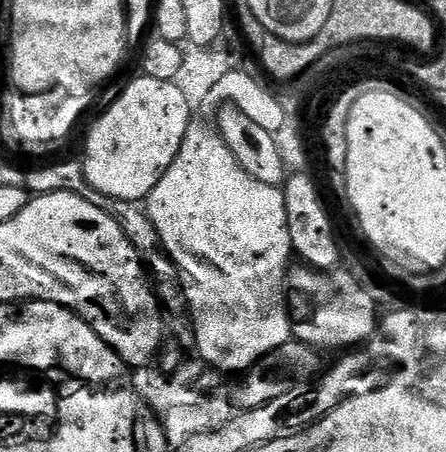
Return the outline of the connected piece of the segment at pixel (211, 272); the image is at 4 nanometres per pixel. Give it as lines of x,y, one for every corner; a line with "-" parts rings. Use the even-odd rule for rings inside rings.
200,119
192,121
190,127
187,128
182,147
179,148
178,155
175,156
174,163
170,163
170,167
164,172
162,179
158,179
154,191
150,191
150,195
146,199
146,212
150,223
154,223
154,227
158,231
160,241
164,244
164,252
168,254
169,259
180,270
184,299
188,303
192,329
197,335
196,353
199,360
205,366
211,367
213,365
214,368
221,369
224,373
239,375
245,369
249,369
258,359
265,357
270,351
274,351
288,341
293,340
294,321
293,318
288,318
288,305
284,302
284,289
286,290
286,278
289,276
294,254
292,252
292,240
290,239
290,227
286,219
283,188
267,186
266,183
254,179
254,176
248,175
239,166
232,151
225,145
225,141
223,141
217,130
210,125
209,127
200,122

